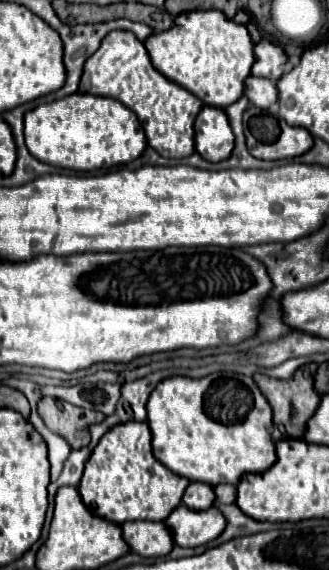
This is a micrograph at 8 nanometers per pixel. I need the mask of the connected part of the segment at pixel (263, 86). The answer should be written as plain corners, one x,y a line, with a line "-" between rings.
249,75
249,77
245,79
245,95
249,97
249,101
251,101
255,107
267,109
273,101
277,101
277,87
271,85
269,79

